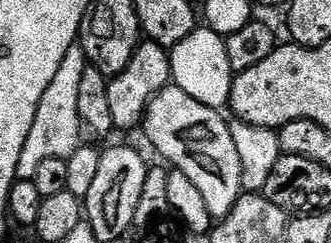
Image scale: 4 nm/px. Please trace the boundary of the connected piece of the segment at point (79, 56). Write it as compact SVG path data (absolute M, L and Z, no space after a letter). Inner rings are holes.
M75 43L68 51L68 55L64 55L64 63L60 63L60 71L56 71L52 84L48 86L48 91L44 91L44 99L40 99L40 107L36 107L36 119L32 123L32 131L28 131L28 140L24 142L24 151L20 151L20 163L18 164L19 181L34 180L36 171L40 168L40 163L44 163L48 159L66 159L71 157L83 144L84 138L80 131L80 110L76 98L80 91L80 75L84 75L87 67L88 62L82 46Z

